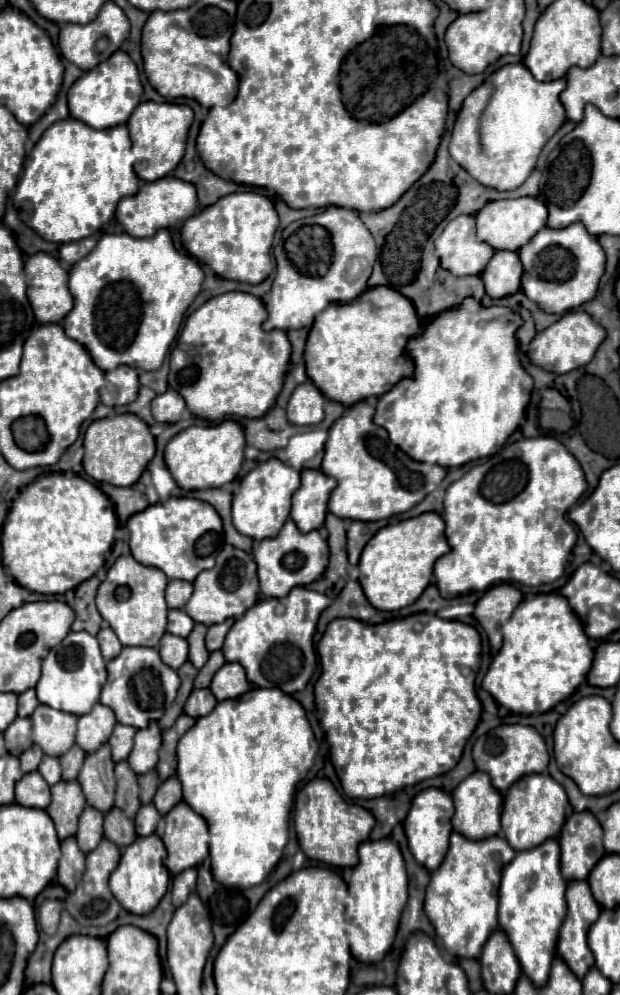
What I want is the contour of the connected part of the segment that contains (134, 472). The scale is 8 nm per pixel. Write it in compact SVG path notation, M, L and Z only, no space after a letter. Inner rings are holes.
M118 414L112 418L94 420L84 434L84 470L98 482L132 486L152 460L154 450L154 436L150 434L148 424L136 414Z

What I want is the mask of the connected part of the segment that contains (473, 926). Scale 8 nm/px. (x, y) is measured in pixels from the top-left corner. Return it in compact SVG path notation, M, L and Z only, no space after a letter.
M452 832L450 850L440 868L432 872L424 900L424 910L442 946L452 956L478 958L486 938L498 928L498 878L502 878L502 866L514 854L502 836L472 840L460 832Z

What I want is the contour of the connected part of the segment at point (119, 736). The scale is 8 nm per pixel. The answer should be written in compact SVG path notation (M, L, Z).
M116 724L112 736L110 736L110 748L112 748L112 758L114 762L126 760L130 750L132 750L132 742L134 742L134 734L136 728L134 726L126 726L126 724Z

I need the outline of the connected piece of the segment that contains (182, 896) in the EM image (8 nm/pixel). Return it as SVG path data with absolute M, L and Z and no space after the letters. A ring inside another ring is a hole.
M188 868L182 874L176 874L172 878L172 904L180 906L182 902L186 902L188 894L196 888L196 870Z

